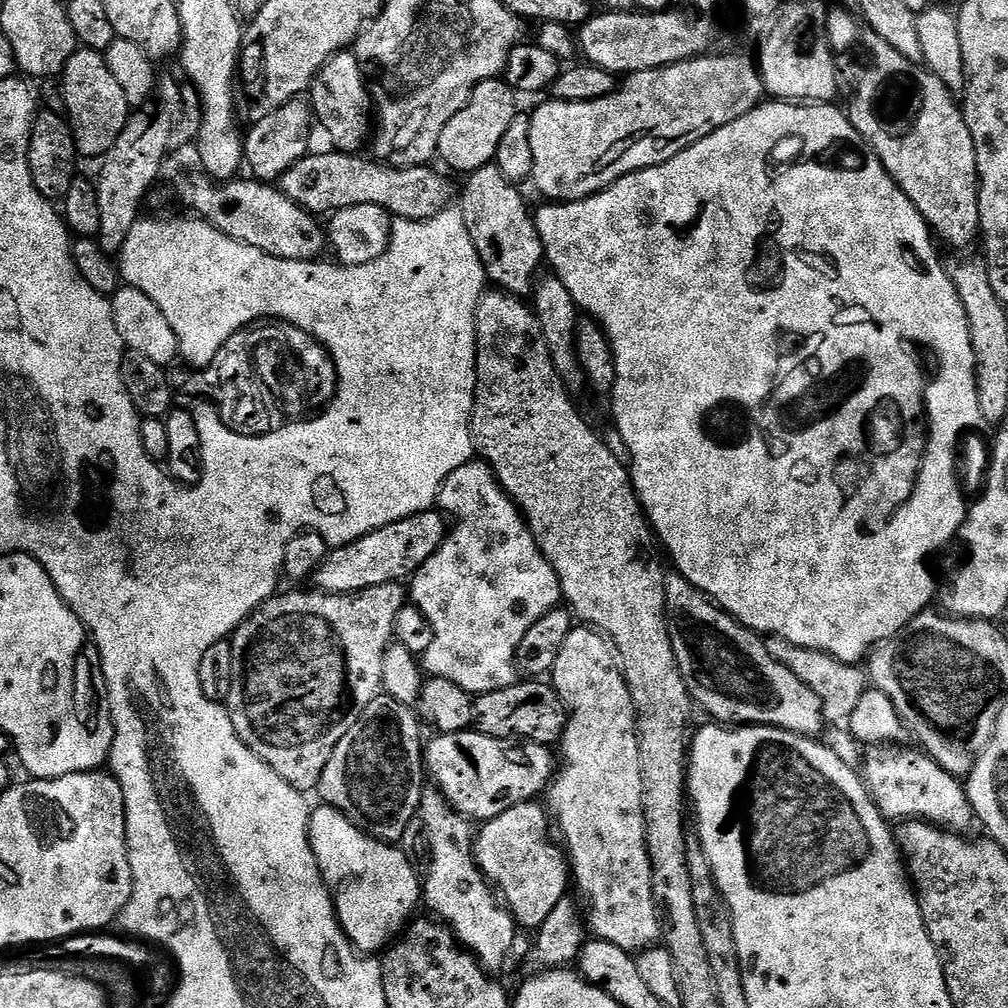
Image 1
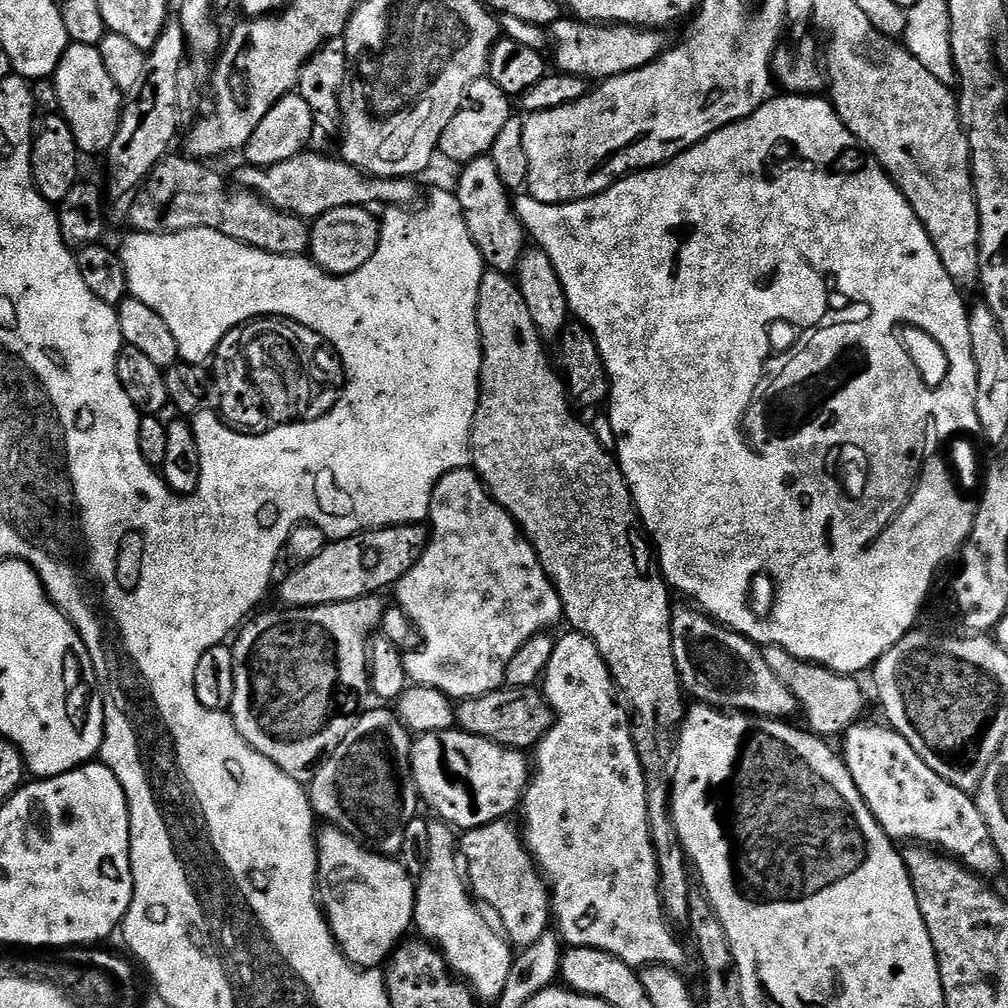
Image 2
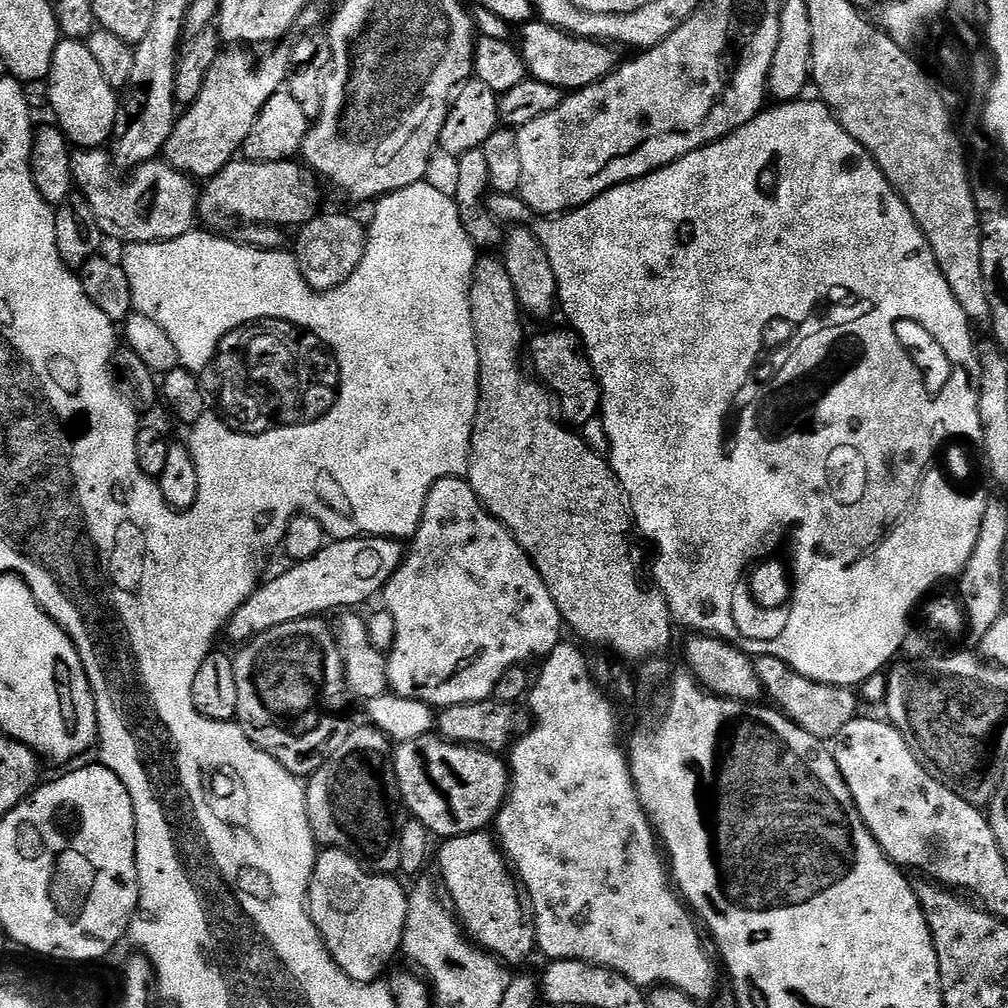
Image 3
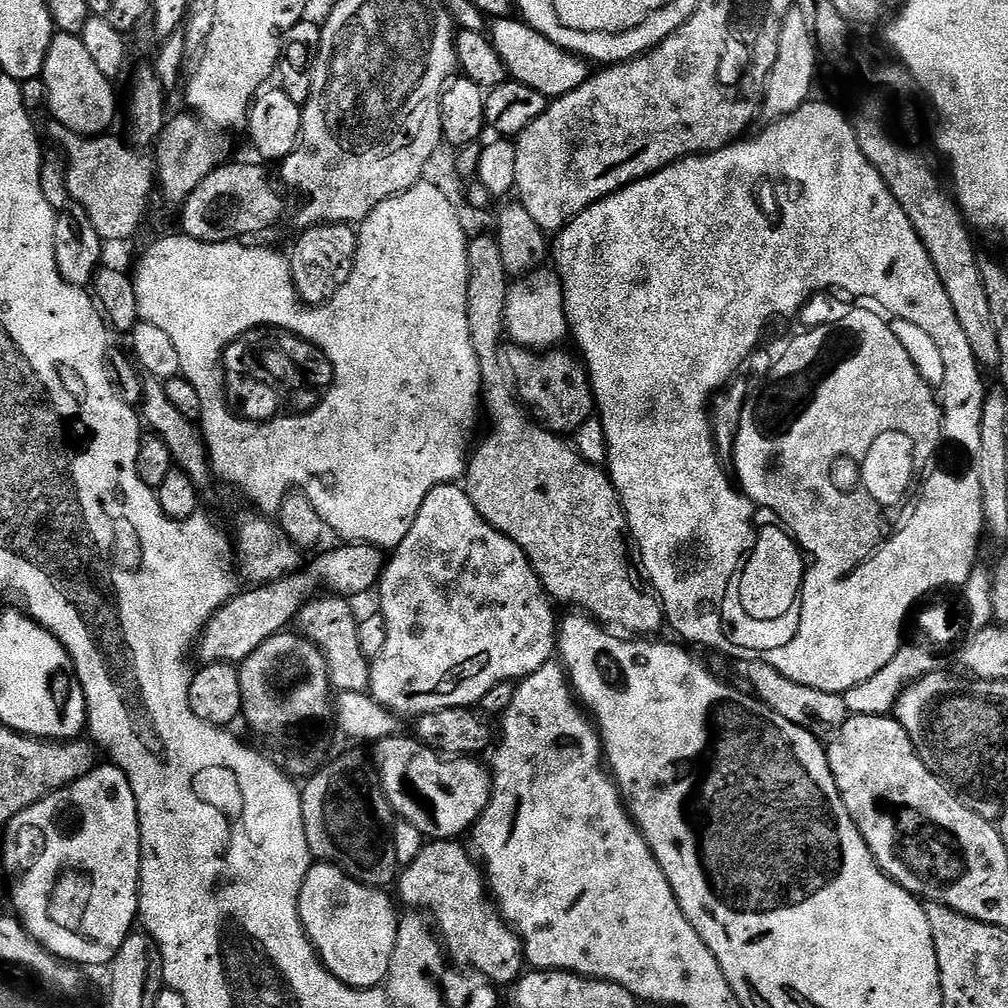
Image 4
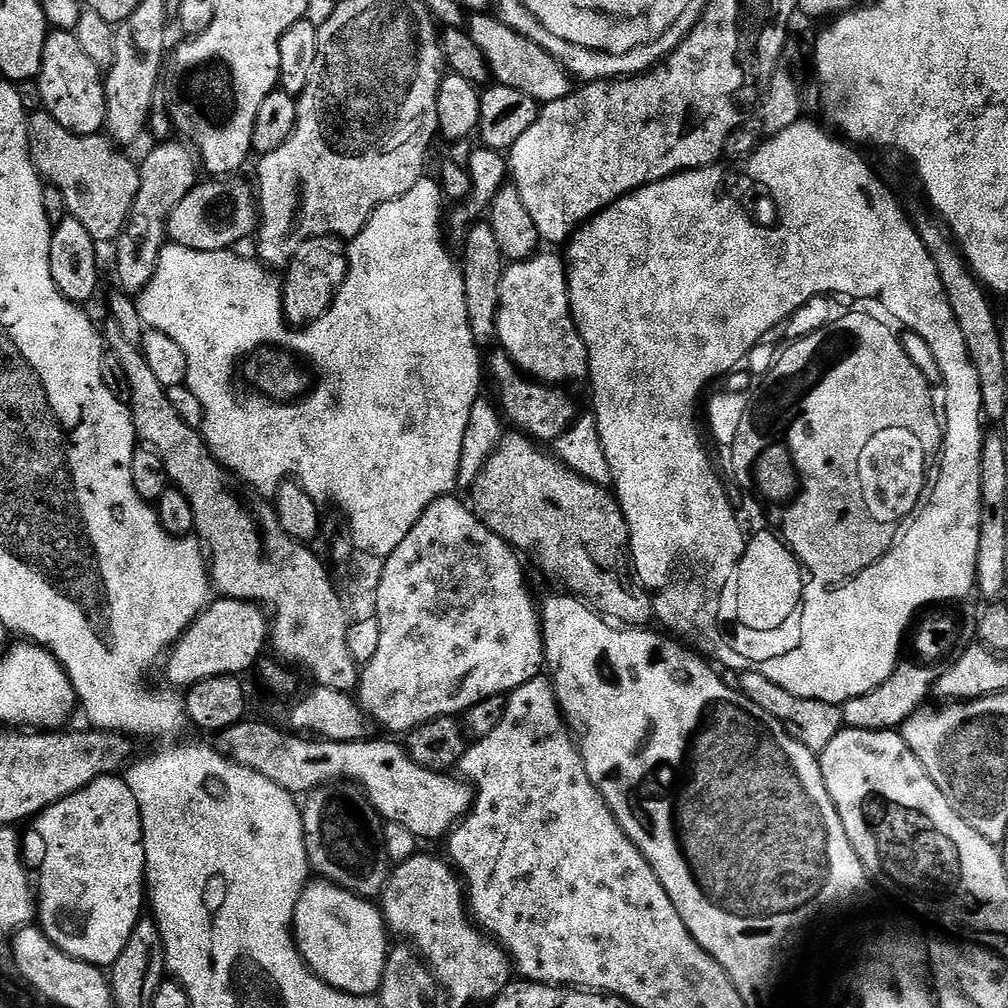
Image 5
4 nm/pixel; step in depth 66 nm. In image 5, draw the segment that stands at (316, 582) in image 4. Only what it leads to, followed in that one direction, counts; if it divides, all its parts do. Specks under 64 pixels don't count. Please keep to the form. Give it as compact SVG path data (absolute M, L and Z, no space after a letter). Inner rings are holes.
M227 598L213 599L212 603L201 612L200 616L189 628L181 634L179 640L172 645L167 653L168 680L173 689L187 690L193 684L202 682L206 678L219 676L239 677L240 672L248 672L257 667L260 655L264 652L264 644L270 640L270 620L265 609L259 604L252 604L249 600L229 600Z

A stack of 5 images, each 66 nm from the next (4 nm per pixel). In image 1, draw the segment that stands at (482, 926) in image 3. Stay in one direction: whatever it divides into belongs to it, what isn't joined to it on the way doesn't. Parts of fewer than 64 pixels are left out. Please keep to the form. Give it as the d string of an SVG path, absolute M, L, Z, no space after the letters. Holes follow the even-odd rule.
M527 800L518 806L510 806L510 810L498 814L498 818L483 821L481 828L484 829L481 832L479 829L474 836L477 868L498 889L503 903L521 929L538 930L542 922L550 918L554 906L558 906L558 902L566 899L570 892L570 861L559 843L548 844L548 824L550 828L550 816L545 805L536 800Z

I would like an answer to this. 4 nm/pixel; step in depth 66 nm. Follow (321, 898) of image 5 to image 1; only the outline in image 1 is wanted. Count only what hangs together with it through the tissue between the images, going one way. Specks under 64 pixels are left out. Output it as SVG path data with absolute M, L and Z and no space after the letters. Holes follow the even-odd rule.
M320 806L317 812L315 809L308 822L308 837L314 850L314 858L320 867L320 877L332 895L332 902L336 905L336 917L342 930L348 935L348 941L361 954L383 953L405 931L416 903L421 903L421 873L416 873L413 861L405 854L403 847L375 840L354 822L347 820L337 808Z

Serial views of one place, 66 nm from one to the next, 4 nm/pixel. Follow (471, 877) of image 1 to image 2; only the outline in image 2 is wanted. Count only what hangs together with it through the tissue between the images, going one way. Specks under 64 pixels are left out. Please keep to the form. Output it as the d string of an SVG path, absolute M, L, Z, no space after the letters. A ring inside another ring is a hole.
M429 819L428 857L424 860L424 873L418 876L416 885L416 905L414 906L414 928L427 943L440 949L449 968L463 980L481 1002L499 1001L502 990L506 990L506 981L510 975L510 966L514 959L513 945L495 927L488 925L488 920L479 912L474 897L466 883L461 861L458 859L458 836L450 825L443 820Z

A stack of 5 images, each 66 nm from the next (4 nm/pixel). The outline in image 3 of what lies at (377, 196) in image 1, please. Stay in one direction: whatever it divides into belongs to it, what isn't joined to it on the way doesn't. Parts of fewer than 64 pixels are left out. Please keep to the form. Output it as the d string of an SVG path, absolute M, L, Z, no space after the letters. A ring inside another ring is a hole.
M233 158L217 176L211 177L200 192L200 215L209 229L224 230L231 220L245 224L303 226L321 211L321 181L315 172L295 159L282 162L258 162Z

